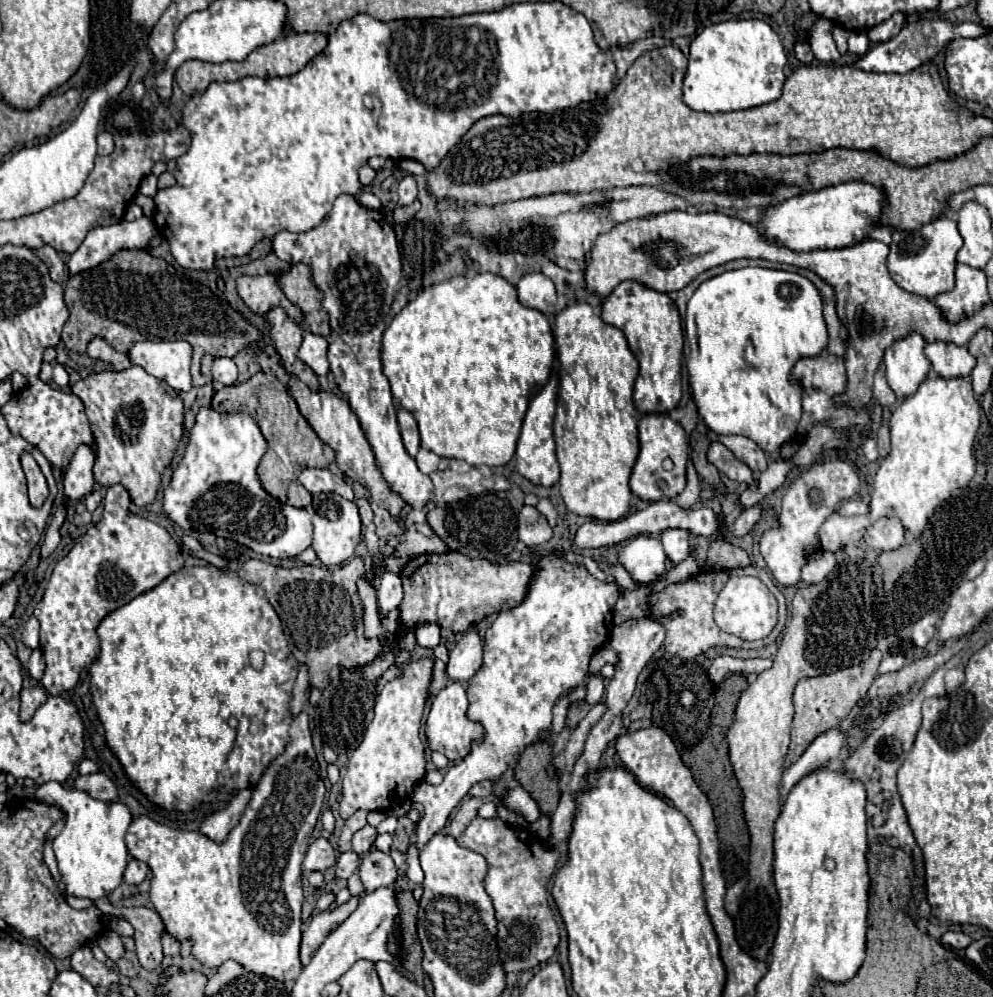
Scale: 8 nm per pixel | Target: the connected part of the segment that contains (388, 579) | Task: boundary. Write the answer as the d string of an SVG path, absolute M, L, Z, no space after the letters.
M383 573L377 597L379 597L379 607L383 609L383 613L391 611L393 607L399 607L401 599L403 599L401 577L397 573Z

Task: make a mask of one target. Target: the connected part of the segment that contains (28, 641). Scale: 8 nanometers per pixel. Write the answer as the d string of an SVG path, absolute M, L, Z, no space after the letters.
M31 617L23 629L23 635L21 635L23 643L31 649L37 649L39 647L39 621L35 617Z

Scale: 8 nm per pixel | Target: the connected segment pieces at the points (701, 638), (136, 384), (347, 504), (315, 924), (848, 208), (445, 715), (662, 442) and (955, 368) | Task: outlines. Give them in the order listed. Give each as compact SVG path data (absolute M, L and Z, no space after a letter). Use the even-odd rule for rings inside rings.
M749 565L749 567L745 567L745 569L733 569L733 571L727 571L727 569L723 569L723 571L711 571L711 573L703 573L703 571L701 571L699 575L695 575L693 579L689 579L689 581L685 581L685 583L667 585L661 593L653 595L653 597L649 599L649 603L651 603L651 609L653 609L651 615L659 617L659 619L665 623L665 627L667 627L667 637L665 637L665 645L663 645L665 651L667 651L667 653L673 653L673 655L677 655L677 657L681 657L681 659L693 659L693 657L701 655L703 651L707 651L707 649L711 649L711 647L715 647L715 645L723 645L723 647L743 647L743 649L759 649L759 647L765 647L765 645L773 643L775 637L781 633L783 623L785 623L785 617L787 617L783 593L777 589L775 581L769 577L769 573L767 573L765 569L759 569L759 567L753 567L753 565ZM731 575L753 575L753 577L759 577L759 579L771 589L771 593L775 593L777 601L781 603L781 607L779 607L779 609L781 609L781 617L779 617L779 623L777 623L777 627L773 629L773 633L771 633L769 637L759 639L759 641L745 641L745 639L733 637L731 633L721 631L721 629L717 627L717 623L713 621L713 605L715 605L715 599L717 599L717 595L721 593L721 589L725 587L725 583L727 583L727 579L729 579Z
M141 367L91 373L73 385L73 393L83 401L97 441L95 481L105 487L121 483L137 507L151 505L161 493L163 473L185 433L183 399L165 381Z
M321 493L321 495L313 497L311 507L313 507L313 545L311 547L315 549L321 563L327 565L327 567L337 567L343 561L351 559L355 555L355 547L361 541L361 519L359 519L359 509L357 509L355 501L347 501L341 495L335 495L335 493Z
M351 897L343 907L333 907L329 911L321 911L311 917L307 929L303 931L303 941L301 941L301 963L307 965L313 957L313 953L321 947L325 937L335 931L357 907L359 899Z
M865 181L841 183L837 187L811 191L769 207L763 215L761 231L769 241L777 241L793 251L843 249L869 237L869 231L879 225L885 203L887 201L881 187Z
M459 681L449 683L431 703L427 721L425 721L425 737L427 737L427 745L431 751L439 751L443 753L447 759L451 761L459 761L463 759L469 749L471 749L471 741L473 739L481 739L483 737L483 727L479 723L473 723L465 717L467 711L467 695L465 689Z
M647 413L639 419L639 443L641 443L641 451L629 481L631 491L645 501L659 501L661 497L669 497L669 499L677 497L685 489L685 467L689 457L685 429L677 421L673 421L667 413ZM667 457L673 461L671 471L663 467L663 461Z
M927 343L925 355L939 377L969 377L975 367L975 357L967 347L953 343Z

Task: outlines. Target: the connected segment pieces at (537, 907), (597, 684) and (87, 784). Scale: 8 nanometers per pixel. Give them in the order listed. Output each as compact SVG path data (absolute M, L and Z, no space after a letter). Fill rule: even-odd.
M477 817L457 839L461 847L481 853L489 861L485 889L493 899L499 923L501 961L507 973L529 971L541 961L547 961L559 945L559 929L547 903L547 885L555 873L557 851L531 839L527 831L505 825L499 817ZM547 847L547 849L545 849Z
M591 675L589 681L587 681L587 703L591 703L591 705L599 703L601 697L603 697L603 689L605 689L605 685L603 685L603 677L599 677L599 675Z
M93 773L93 775L79 775L71 783L73 789L85 789L91 797L97 797L101 801L115 801L117 799L117 789L109 781L107 775L103 773Z

